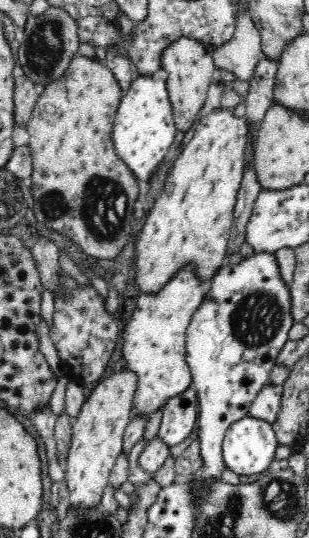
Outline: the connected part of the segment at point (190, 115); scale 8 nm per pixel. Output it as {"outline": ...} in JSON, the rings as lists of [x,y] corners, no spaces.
{"outline":[[[177,38],[163,50],[161,69],[167,71],[166,86],[173,107],[176,131],[179,135],[185,134],[197,120],[205,104],[209,87],[217,81],[217,69],[211,50],[192,38]]]}

